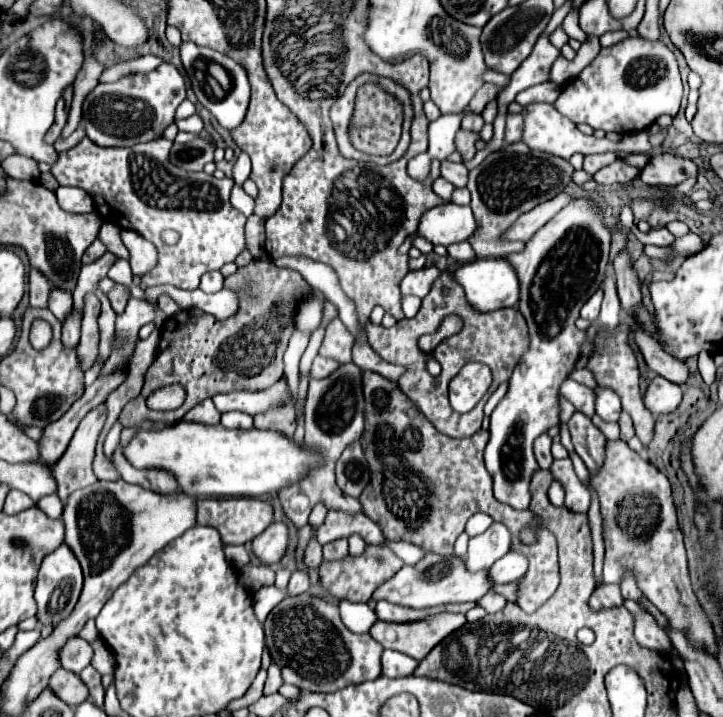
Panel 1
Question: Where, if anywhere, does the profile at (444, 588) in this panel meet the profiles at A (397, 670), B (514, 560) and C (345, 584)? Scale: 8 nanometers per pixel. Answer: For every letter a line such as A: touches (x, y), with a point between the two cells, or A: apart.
A: apart
B: touches (491, 575)
C: touches (384, 582)

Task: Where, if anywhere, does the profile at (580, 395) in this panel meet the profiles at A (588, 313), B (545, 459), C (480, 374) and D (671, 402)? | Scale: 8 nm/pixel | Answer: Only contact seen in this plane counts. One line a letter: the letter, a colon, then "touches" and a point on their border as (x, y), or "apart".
A: apart
B: apart
C: apart
D: apart

